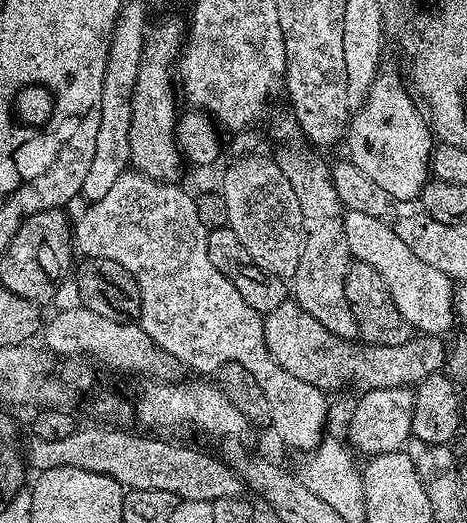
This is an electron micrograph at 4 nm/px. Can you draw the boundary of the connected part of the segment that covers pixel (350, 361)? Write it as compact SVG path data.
M293 300L277 304L273 312L263 315L263 339L273 360L289 376L297 376L297 380L305 380L305 384L313 384L324 392L342 386L352 386L355 392L401 386L414 388L447 365L448 347L443 346L442 337L412 336L405 344L368 346L359 340L338 338Z

